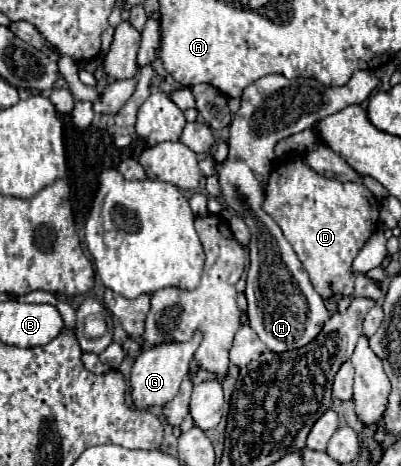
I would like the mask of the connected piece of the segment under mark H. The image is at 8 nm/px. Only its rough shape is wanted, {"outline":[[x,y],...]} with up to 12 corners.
{"outline":[[271,74],[243,90],[225,204],[251,232],[249,326],[271,352],[307,346],[331,316],[261,208],[275,144],[377,84]]}

